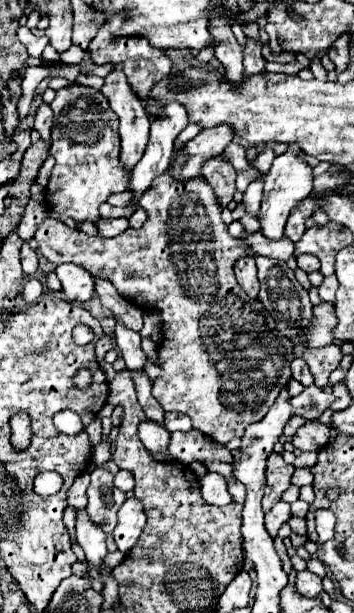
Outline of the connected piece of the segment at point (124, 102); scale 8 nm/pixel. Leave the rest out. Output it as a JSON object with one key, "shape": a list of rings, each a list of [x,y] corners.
{"shape":[[[109,72],[101,92],[119,116],[121,166],[129,178],[135,164],[145,154],[145,144],[149,142],[149,116],[145,116],[145,106],[131,90],[123,72]]]}

